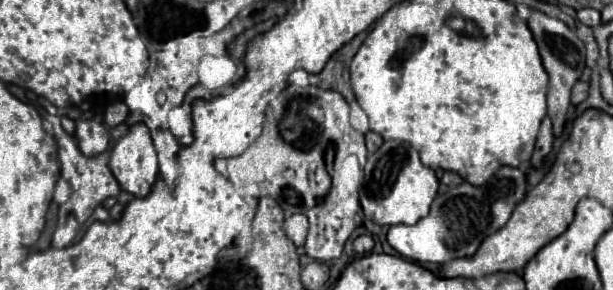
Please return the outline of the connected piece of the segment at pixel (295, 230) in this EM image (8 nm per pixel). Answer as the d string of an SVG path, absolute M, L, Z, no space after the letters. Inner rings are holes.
M293 215L293 217L285 219L285 223L283 223L283 231L287 233L287 237L289 237L297 247L301 247L301 245L305 243L307 227L309 227L309 223L307 223L305 215Z

